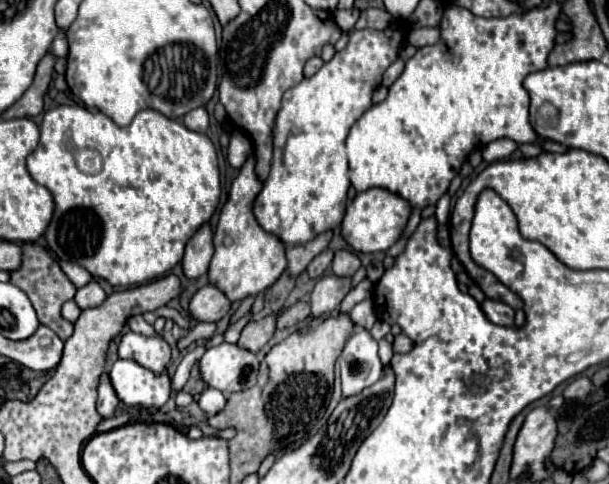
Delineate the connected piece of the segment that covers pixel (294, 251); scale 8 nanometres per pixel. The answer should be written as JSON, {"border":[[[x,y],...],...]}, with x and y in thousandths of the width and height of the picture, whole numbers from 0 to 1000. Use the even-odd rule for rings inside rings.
{"border":[[[535,477],[529,486],[522,486],[519,494],[506,498],[502,506],[489,506],[489,510],[470,510],[470,539],[473,539],[473,568],[476,572],[489,572],[502,560],[502,552],[509,548],[509,539],[529,523],[539,510],[539,498],[545,490],[545,477]]]}

